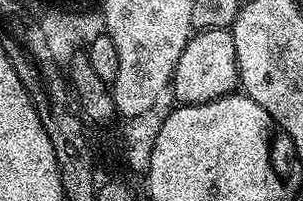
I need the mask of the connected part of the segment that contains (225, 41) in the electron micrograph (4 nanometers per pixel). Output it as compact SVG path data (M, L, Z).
M230 28L198 30L191 35L176 62L174 77L170 79L169 91L174 92L178 104L212 102L221 96L231 95L239 87L236 46L232 42Z

